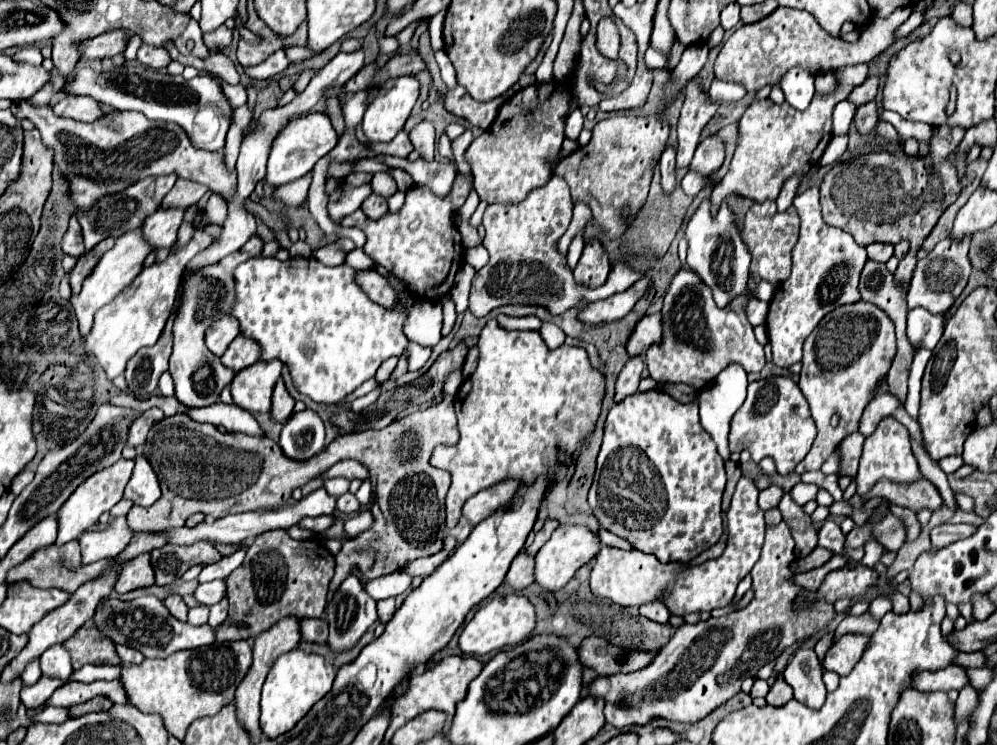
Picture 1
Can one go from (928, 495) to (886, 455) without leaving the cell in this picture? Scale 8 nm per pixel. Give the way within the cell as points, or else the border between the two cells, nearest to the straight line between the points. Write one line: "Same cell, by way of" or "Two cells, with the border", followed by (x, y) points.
Two cells, with the border (865, 500), (866, 495), (873, 489), (873, 486), (876, 486), (877, 482), (881, 480), (887, 479), (888, 481), (905, 485), (914, 484), (924, 479)

